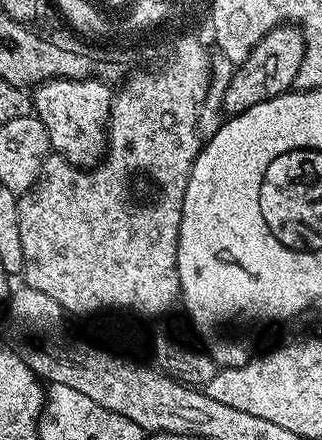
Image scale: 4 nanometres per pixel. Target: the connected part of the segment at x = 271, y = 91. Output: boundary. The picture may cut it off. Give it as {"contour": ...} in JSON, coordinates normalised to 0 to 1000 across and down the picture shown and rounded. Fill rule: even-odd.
{"contour":[[[860,57],[817,91],[789,107],[780,125],[767,125],[758,143],[720,159],[724,177],[711,184],[711,205],[699,211],[702,259],[733,261],[792,243],[804,234],[829,234],[829,225],[854,225],[866,216],[901,209],[919,195],[929,143],[941,143],[947,123],[947,82],[916,57]]]}

